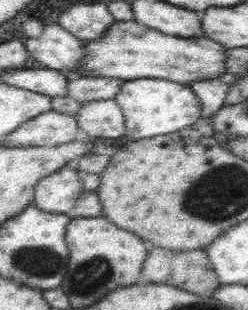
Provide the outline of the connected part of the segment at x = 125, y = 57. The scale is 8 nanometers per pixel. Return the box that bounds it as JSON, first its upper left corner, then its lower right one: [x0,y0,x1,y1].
[63,20,227,85]

